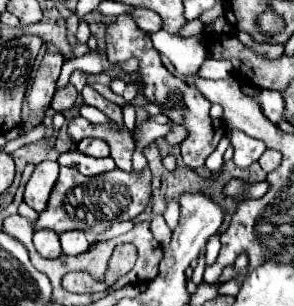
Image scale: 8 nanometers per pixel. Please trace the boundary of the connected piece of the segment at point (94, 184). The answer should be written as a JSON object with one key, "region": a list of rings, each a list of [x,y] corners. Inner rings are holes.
{"region":[[[61,167],[59,179],[49,195],[47,207],[39,213],[37,221],[33,223],[33,229],[51,229],[57,235],[63,231],[93,231],[93,233],[105,233],[115,221],[131,221],[139,213],[143,213],[147,197],[149,197],[149,185],[151,185],[151,171],[147,173],[125,173],[119,169],[85,177],[77,169]]]}

